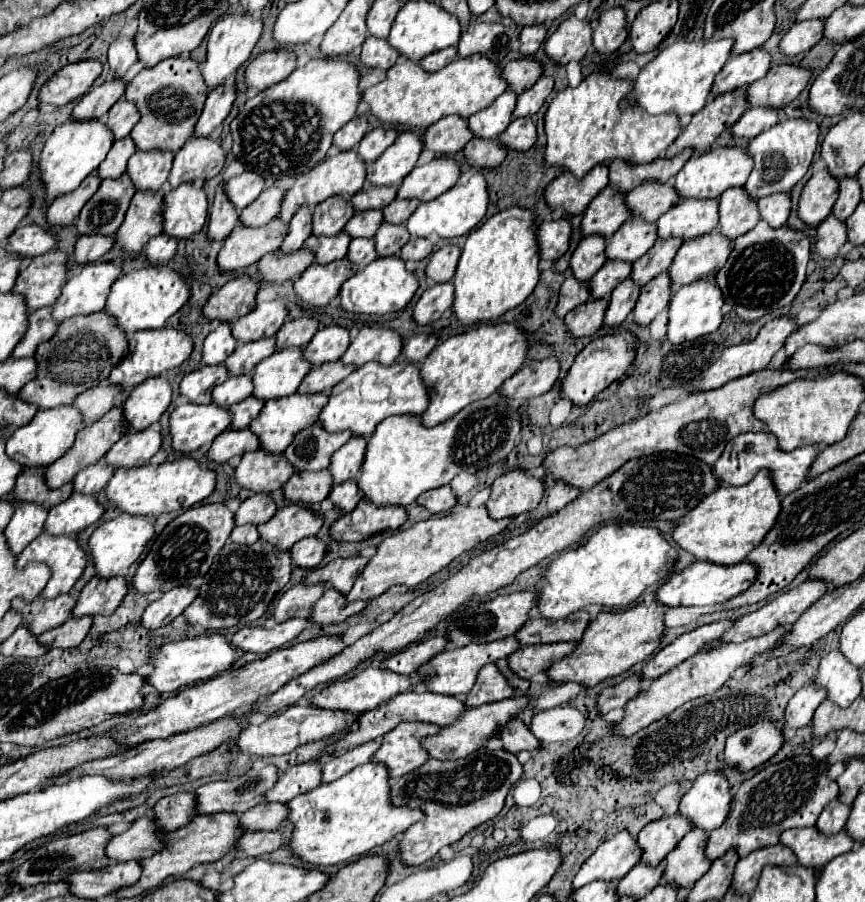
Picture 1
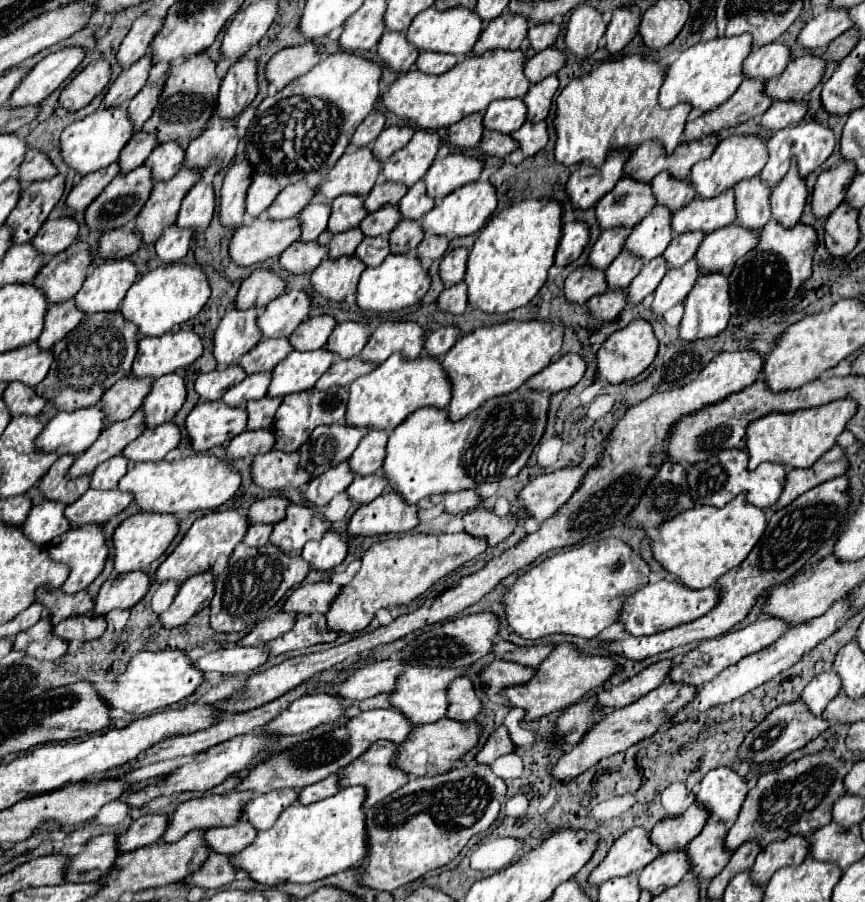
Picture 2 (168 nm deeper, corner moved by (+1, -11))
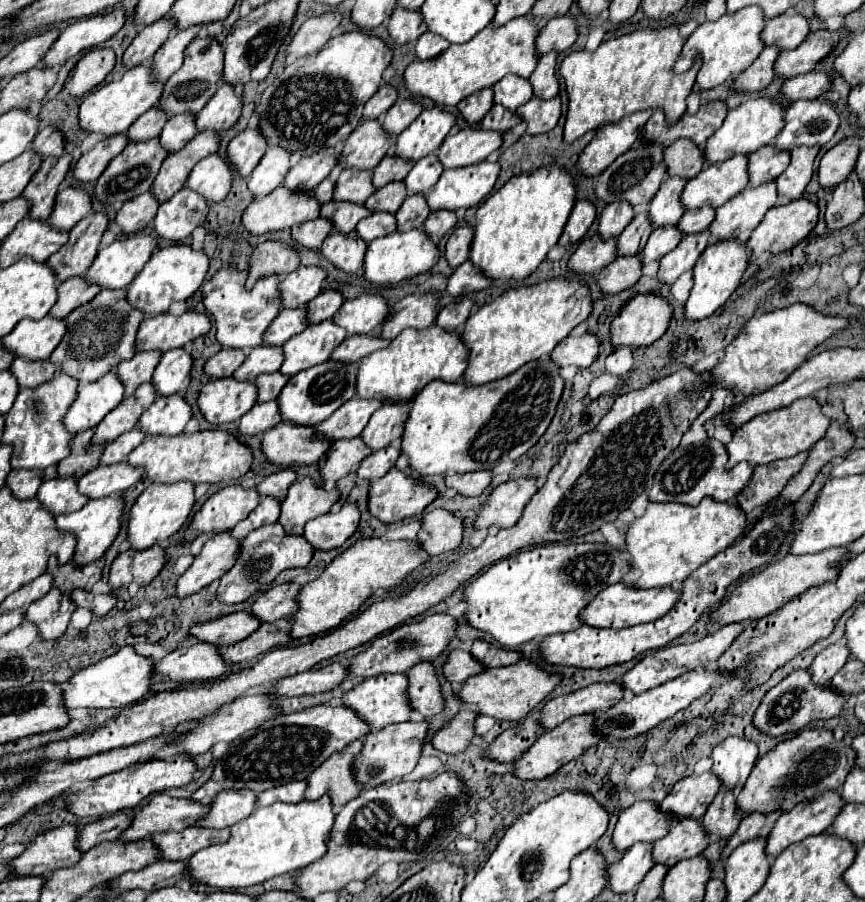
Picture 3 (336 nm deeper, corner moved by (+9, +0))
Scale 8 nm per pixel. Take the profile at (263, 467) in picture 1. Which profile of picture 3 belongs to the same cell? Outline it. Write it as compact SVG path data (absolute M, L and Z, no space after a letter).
M280 422L264 434L262 448L272 464L314 464L330 450L332 442L322 442L312 426L294 426Z

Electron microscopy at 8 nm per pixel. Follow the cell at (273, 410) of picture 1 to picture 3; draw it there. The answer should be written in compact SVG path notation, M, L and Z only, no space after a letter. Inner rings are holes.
M328 360L318 366L312 366L310 370L302 370L298 374L294 374L278 396L282 418L296 422L300 426L318 426L318 422L330 418L330 414L334 410L338 410L338 406L342 406L344 402L354 398L356 372L358 372L356 362L352 364L352 362ZM340 372L342 372L342 376L340 376Z

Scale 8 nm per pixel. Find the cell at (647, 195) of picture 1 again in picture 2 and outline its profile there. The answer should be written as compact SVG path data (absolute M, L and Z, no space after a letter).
M658 173L650 185L656 197L656 205L666 205L672 213L686 207L696 197L688 181L674 181L668 177L668 173Z

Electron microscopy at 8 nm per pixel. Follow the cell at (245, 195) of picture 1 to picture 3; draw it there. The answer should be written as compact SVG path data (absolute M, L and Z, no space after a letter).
M270 146L266 150L260 164L250 174L248 188L254 198L264 198L284 182L290 170L290 156L292 154L288 150L282 150L282 146Z

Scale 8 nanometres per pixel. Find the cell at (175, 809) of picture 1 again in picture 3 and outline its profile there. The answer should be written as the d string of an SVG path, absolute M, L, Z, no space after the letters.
M116 812L116 814L104 816L96 822L90 822L86 826L82 826L80 832L78 832L78 842L76 842L78 850L86 852L100 842L118 840L118 836L130 826L130 820L132 820L130 816L126 816L122 812Z

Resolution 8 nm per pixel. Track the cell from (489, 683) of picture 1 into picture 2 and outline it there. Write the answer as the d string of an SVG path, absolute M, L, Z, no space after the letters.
M468 677L454 679L450 683L448 695L450 695L450 707L448 707L446 717L450 717L450 719L470 721L482 709L482 701L476 695L476 687L472 685L472 681Z

